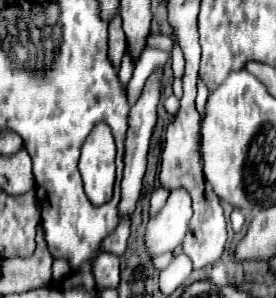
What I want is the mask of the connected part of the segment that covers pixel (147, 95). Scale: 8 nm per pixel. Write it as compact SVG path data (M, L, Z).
M156 69L152 77L148 77L146 87L142 91L142 97L136 101L136 105L130 109L130 119L128 119L128 133L126 133L126 153L124 153L124 179L122 179L122 201L118 205L120 217L130 215L136 207L136 201L142 193L142 177L146 171L146 155L148 155L148 145L152 137L152 129L156 125L156 105L160 99L160 79L162 79L162 69Z

